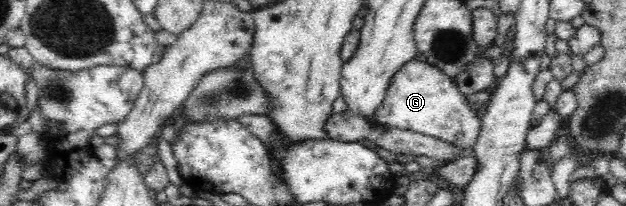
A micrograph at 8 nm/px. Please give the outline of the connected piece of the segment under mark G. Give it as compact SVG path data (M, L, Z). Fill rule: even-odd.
M411 59L405 62L391 80L383 106L373 116L377 124L389 125L403 130L441 139L467 150L477 142L481 128L480 116L467 103L453 79L436 66Z

